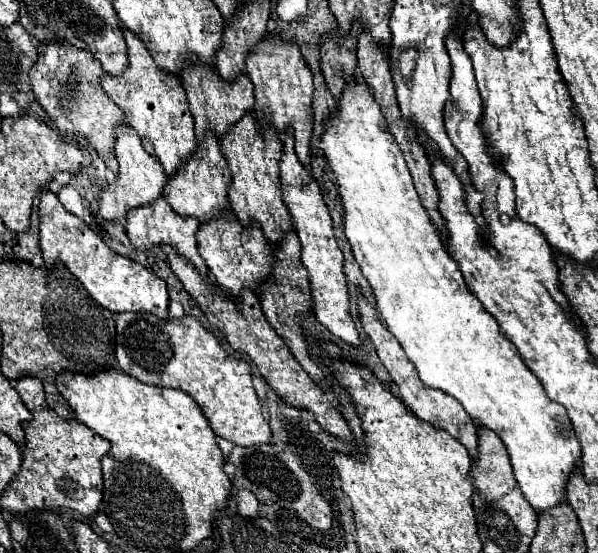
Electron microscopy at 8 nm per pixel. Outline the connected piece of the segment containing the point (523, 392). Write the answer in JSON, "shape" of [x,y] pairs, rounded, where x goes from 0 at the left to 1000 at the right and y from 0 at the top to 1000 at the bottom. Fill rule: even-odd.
{"shape":[[[595,141],[582,152],[565,203],[555,217],[548,217],[548,235],[545,246],[538,246],[535,268],[562,318],[575,373],[575,423],[605,495],[625,521],[629,561],[696,662],[702,687],[716,702],[739,705],[763,720],[799,770],[836,788],[853,821],[870,886],[896,926],[910,926],[946,908],[953,857],[970,850],[973,828],[973,807],[957,778],[950,745],[940,731],[916,723],[910,698],[896,680],[890,680],[890,673],[883,673],[876,651],[863,637],[863,626],[849,618],[849,608],[843,608],[833,582],[823,579],[806,546],[776,514],[766,477],[753,467],[732,416],[692,344],[672,275],[659,246],[649,239],[645,217],[605,145]]]}

